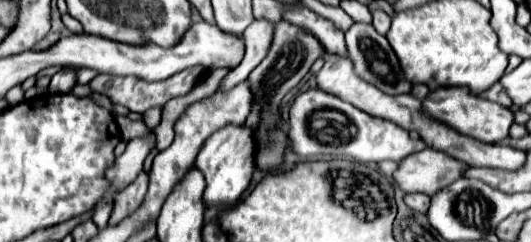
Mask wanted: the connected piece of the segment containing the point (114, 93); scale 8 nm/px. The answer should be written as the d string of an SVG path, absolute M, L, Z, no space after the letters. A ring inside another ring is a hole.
M196 65L196 67L186 69L186 71L184 71L184 77L168 77L168 81L160 81L160 83L148 83L148 81L142 81L142 79L130 77L130 75L126 75L126 77L96 75L88 85L90 85L92 91L106 95L112 103L122 105L122 107L126 107L126 109L130 109L130 111L136 111L136 113L144 113L144 111L148 111L148 109L152 109L152 107L160 107L160 109L162 109L170 99L190 93L190 91L196 87L196 83L200 81L202 73L204 73L204 67L202 67L202 65Z

